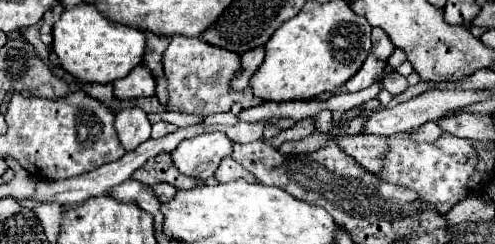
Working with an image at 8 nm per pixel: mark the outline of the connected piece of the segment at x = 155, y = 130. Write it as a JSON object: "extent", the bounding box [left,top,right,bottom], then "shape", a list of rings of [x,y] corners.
{"extent":[152,121,178,139],"shape":[[[160,121],[160,123],[154,123],[154,125],[152,125],[152,137],[154,137],[154,139],[160,139],[160,137],[164,137],[164,135],[168,135],[168,133],[174,133],[176,129],[178,129],[176,125],[166,123],[166,121]]]}

